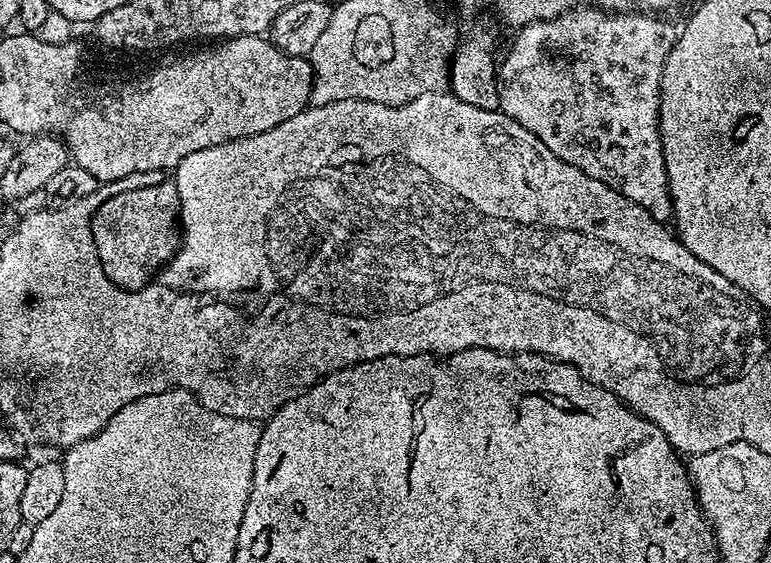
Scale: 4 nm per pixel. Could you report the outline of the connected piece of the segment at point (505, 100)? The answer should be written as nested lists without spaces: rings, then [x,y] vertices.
[[[581,6],[550,20],[527,24],[515,33],[512,49],[498,64],[499,111],[526,126],[562,162],[570,162],[590,178],[598,178],[619,196],[630,198],[655,220],[672,220],[672,194],[660,137],[660,83],[666,58],[678,35],[677,25],[638,10],[606,12]]]

